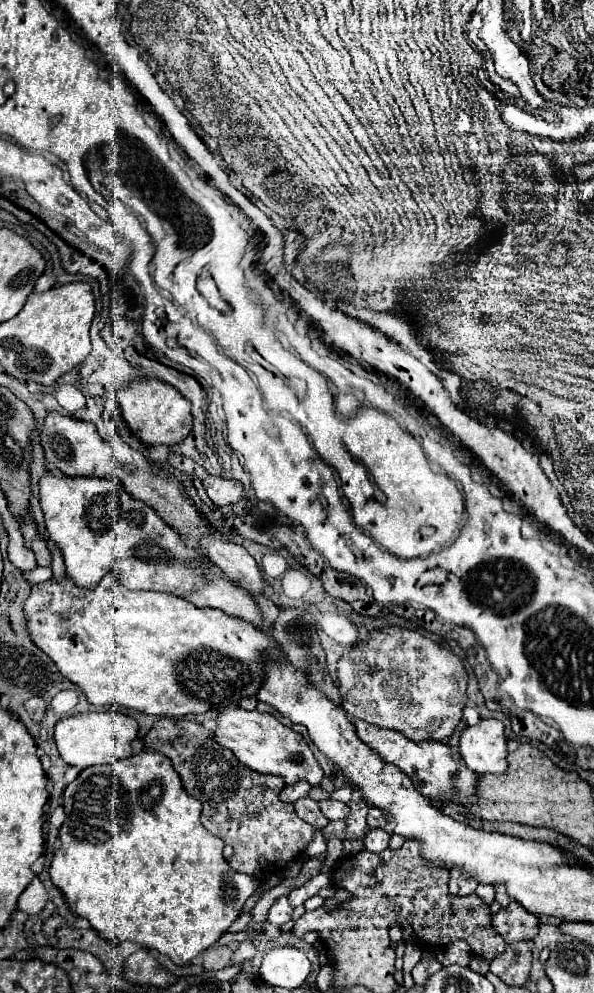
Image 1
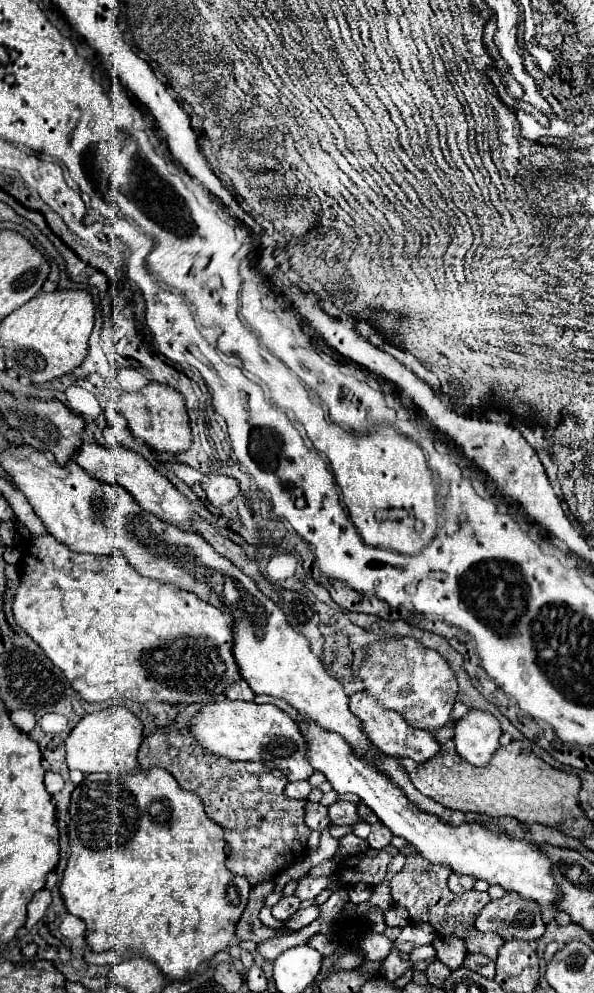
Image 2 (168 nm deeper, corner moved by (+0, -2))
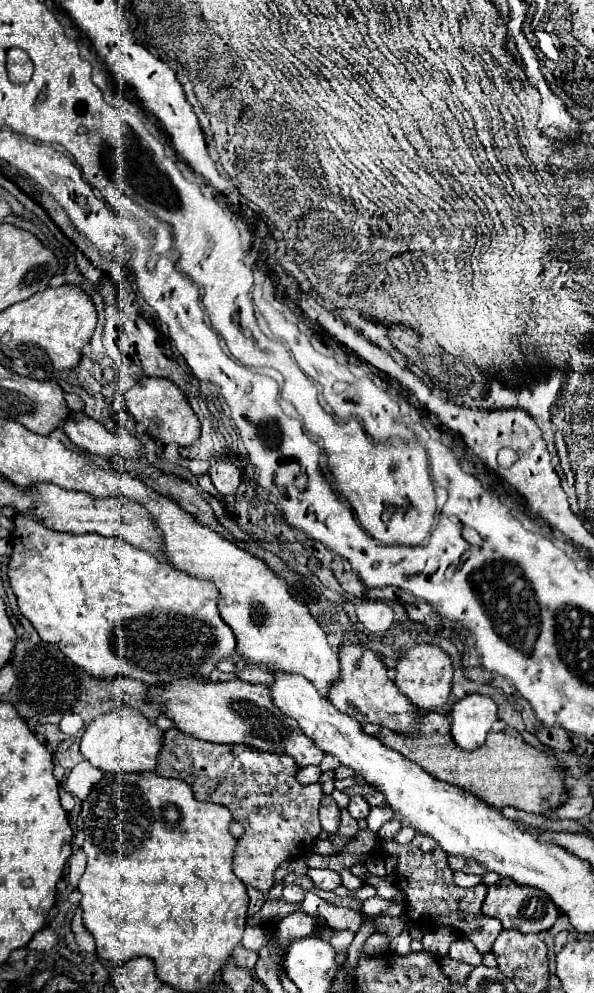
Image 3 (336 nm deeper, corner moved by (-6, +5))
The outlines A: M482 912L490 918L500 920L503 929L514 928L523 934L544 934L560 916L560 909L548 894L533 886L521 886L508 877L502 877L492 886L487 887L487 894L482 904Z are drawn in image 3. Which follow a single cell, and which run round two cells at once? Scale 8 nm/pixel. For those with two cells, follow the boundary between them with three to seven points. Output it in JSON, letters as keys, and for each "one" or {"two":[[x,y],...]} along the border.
{"A":"one"}

